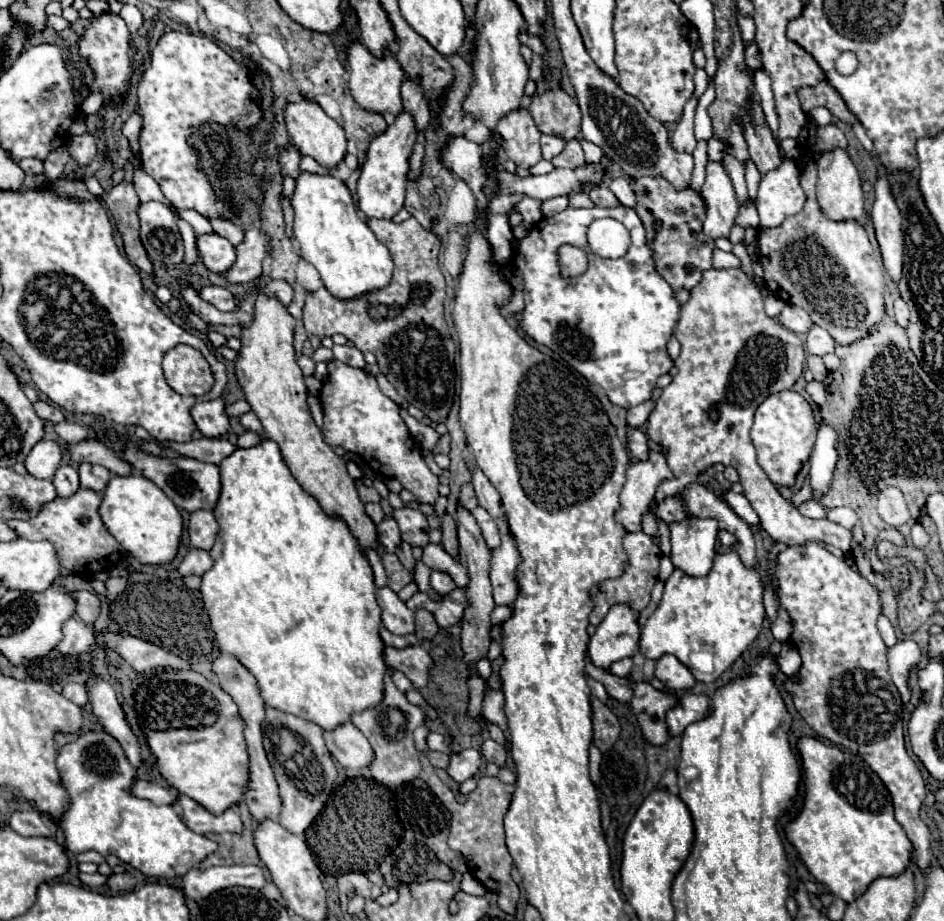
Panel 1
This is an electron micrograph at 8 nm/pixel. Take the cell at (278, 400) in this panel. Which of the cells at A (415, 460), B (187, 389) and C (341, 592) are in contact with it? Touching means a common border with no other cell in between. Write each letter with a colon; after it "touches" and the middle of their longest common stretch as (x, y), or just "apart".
A: touches (325, 440)
B: apart
C: touches (313, 495)

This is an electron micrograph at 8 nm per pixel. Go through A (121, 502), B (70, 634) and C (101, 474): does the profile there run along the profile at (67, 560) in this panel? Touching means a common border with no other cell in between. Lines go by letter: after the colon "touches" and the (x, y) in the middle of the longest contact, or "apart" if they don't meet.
A: touches (106, 526)
B: apart
C: touches (90, 489)

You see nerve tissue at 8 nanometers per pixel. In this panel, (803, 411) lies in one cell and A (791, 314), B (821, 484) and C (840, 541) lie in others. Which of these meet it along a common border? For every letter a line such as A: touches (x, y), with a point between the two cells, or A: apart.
A: apart
B: touches (814, 442)
C: touches (752, 442)

